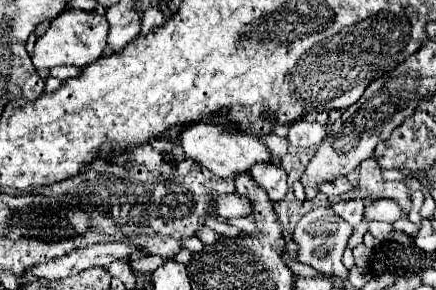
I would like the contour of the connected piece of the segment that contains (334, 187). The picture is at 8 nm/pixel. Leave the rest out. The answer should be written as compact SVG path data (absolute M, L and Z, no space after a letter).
M341 176L341 180L337 178L337 180L331 180L329 184L321 184L321 190L331 194L331 196L339 196L339 194L347 192L349 188L351 188L351 184L345 180L345 176Z

